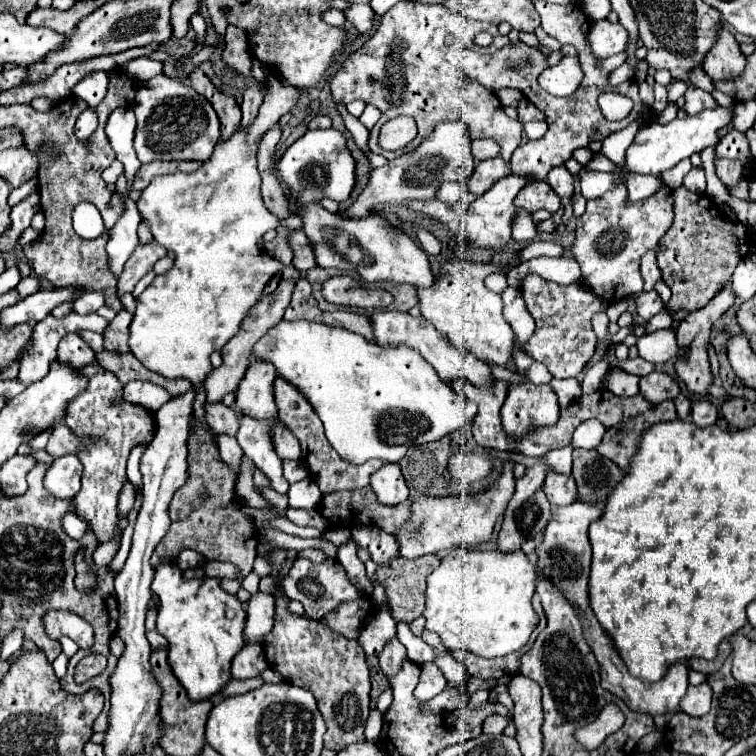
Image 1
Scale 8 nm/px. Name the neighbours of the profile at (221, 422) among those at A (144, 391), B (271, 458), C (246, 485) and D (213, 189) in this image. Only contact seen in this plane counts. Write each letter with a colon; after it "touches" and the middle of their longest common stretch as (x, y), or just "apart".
A: apart
B: touches (238, 423)
C: apart
D: touches (205, 416)

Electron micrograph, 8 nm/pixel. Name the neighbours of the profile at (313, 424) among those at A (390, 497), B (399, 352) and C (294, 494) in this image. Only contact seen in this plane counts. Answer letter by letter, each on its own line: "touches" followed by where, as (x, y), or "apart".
A: touches (374, 472)
B: touches (315, 414)
C: touches (316, 483)

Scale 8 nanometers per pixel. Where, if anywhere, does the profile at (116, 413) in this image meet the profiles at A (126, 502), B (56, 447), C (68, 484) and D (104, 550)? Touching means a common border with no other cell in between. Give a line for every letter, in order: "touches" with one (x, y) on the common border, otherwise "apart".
A: touches (118, 499)
B: touches (74, 432)
C: touches (80, 476)
D: touches (108, 541)

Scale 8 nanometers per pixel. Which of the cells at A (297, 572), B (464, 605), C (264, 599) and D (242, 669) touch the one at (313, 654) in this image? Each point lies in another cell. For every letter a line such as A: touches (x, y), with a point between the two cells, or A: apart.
A: touches (285, 577)
B: apart
C: touches (273, 620)
D: touches (264, 654)

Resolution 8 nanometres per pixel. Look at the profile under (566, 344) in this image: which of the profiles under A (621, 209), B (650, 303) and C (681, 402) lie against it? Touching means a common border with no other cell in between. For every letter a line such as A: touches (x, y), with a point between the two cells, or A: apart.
A: touches (594, 293)
B: apart
C: apart

